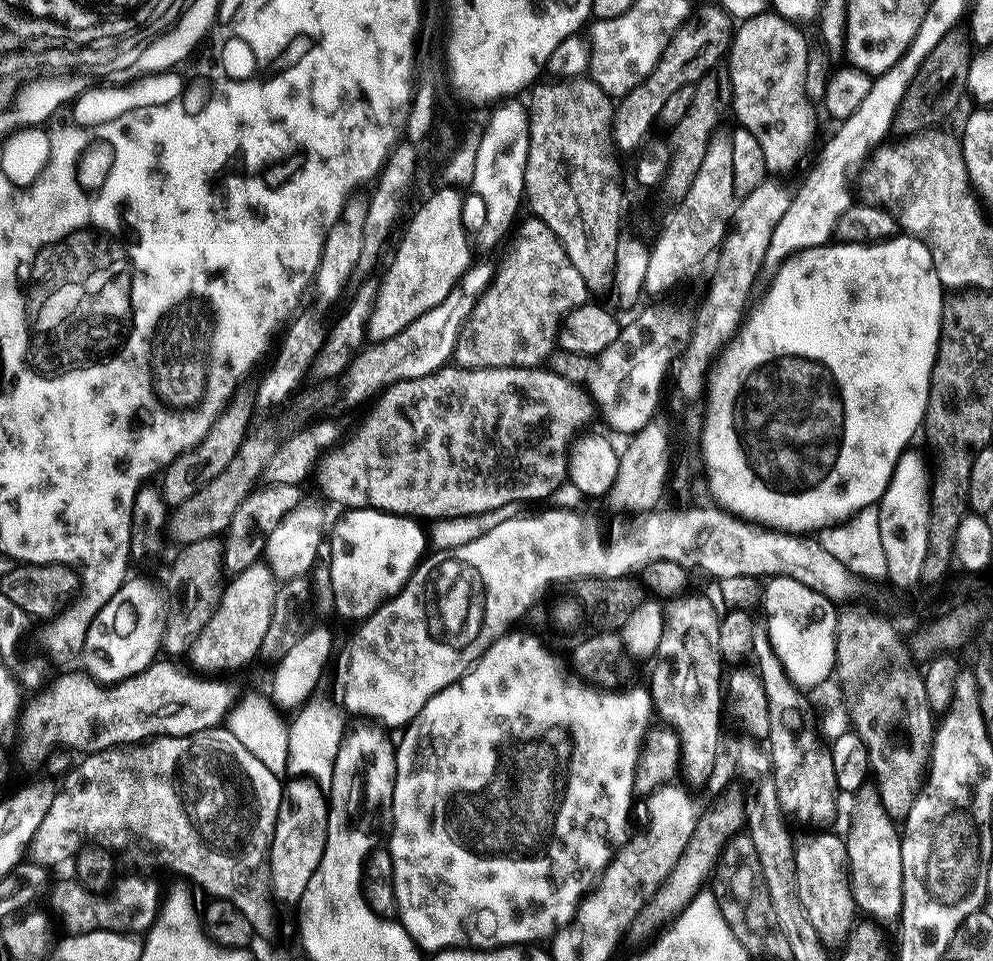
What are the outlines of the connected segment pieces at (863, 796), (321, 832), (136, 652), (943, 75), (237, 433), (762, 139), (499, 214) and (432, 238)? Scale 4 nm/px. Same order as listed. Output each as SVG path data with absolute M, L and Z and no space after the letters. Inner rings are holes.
M865 784L855 793L856 800L847 834L844 841L847 846L845 856L849 869L852 896L857 907L869 917L880 922L897 919L902 902L902 850L901 831L882 806L875 785Z
M309 778L289 779L283 785L281 808L266 857L266 868L272 871L270 892L277 901L285 900L295 905L302 898L302 890L306 890L310 874L318 870L318 862L324 853L327 825L328 798L325 789Z
M127 579L90 622L82 653L83 671L107 686L146 670L161 655L165 619L166 596L161 585L159 588L152 580Z
M960 31L946 34L922 62L896 110L891 129L893 133L905 137L935 129L942 125L944 115L954 111L956 103L966 96L967 72L974 55L974 44L967 31Z
M250 382L240 383L202 440L189 452L174 457L168 463L167 468L163 469L164 481L159 481L158 487L165 504L178 505L197 494L198 490L202 490L212 479L218 478L222 470L230 464L230 460L238 454L239 447L242 446L244 440L250 436L248 423L252 420L252 411L257 411L257 408L257 385L252 382L251 384Z
M768 10L761 16L747 17L741 24L735 29L726 55L735 123L758 138L769 173L792 172L807 158L816 136L817 105L806 92L810 44L793 21Z
M507 100L497 105L492 110L494 112L484 134L479 135L480 145L470 188L471 191L476 191L477 198L484 203L484 225L480 228L480 248L484 252L490 251L500 239L503 241L509 235L517 219L516 211L520 204L522 208L522 201L525 199L524 171L528 157L529 111L520 102Z
M442 186L413 214L384 277L378 280L366 331L369 341L394 338L410 322L422 318L426 310L434 310L473 263L468 232L464 229L464 200L459 194L455 187Z

